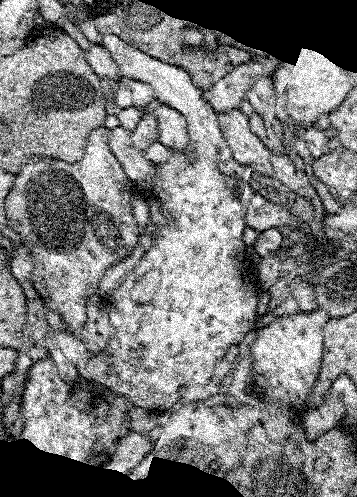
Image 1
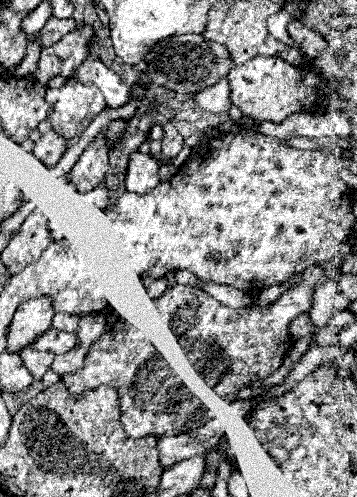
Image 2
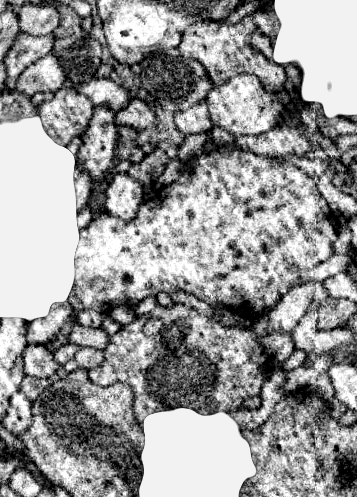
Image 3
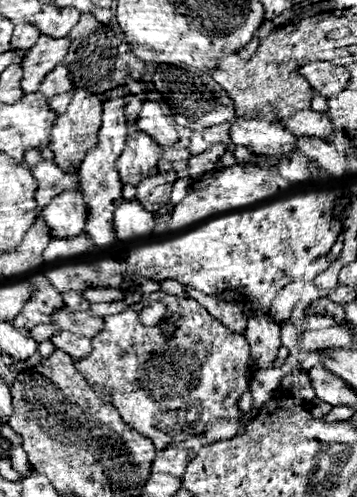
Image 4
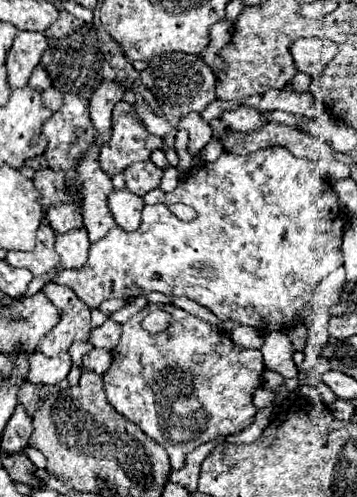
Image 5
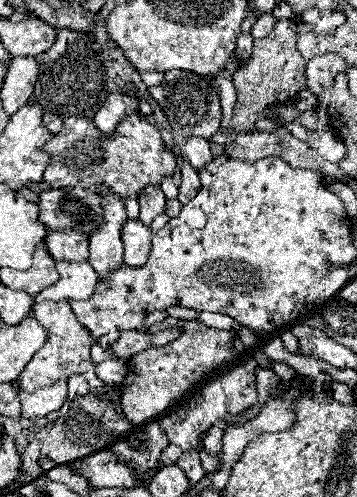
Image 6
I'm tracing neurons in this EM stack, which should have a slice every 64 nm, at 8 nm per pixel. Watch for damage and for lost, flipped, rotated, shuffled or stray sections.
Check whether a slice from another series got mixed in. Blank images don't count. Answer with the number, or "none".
none

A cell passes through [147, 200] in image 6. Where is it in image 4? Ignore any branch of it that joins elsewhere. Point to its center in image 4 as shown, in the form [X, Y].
[156, 192]

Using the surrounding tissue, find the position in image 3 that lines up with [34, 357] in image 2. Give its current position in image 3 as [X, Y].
[58, 343]

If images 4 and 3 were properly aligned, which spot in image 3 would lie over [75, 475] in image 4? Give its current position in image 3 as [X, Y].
[95, 485]

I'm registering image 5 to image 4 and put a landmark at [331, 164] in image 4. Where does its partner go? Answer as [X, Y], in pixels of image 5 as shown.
[310, 128]

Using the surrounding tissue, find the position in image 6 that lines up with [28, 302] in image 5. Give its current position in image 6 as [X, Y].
[23, 321]

